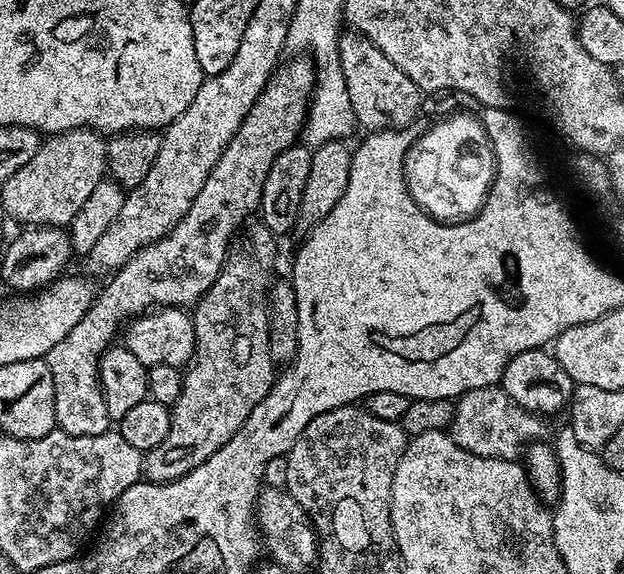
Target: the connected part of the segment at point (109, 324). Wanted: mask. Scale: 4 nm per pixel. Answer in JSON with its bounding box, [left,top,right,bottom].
[46,56,316,436]

